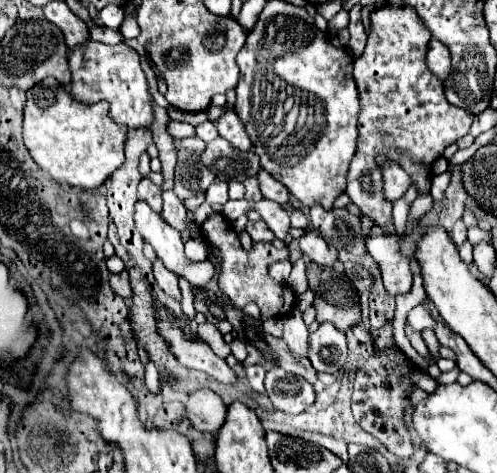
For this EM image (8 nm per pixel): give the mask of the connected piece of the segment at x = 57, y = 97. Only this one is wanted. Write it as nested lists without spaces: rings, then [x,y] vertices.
[[[45,78],[27,92],[23,118],[25,146],[33,160],[59,184],[81,190],[99,188],[123,164],[125,134],[125,126],[107,118],[107,102],[75,102],[55,78]]]

